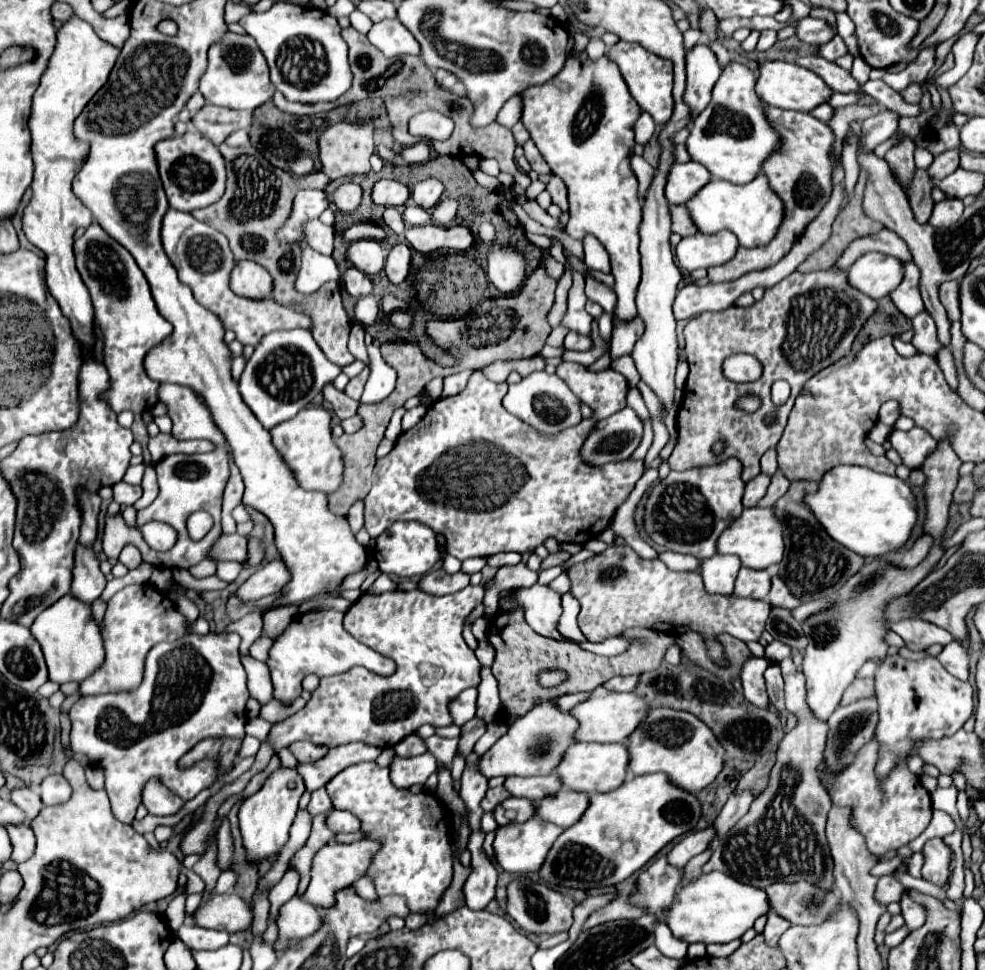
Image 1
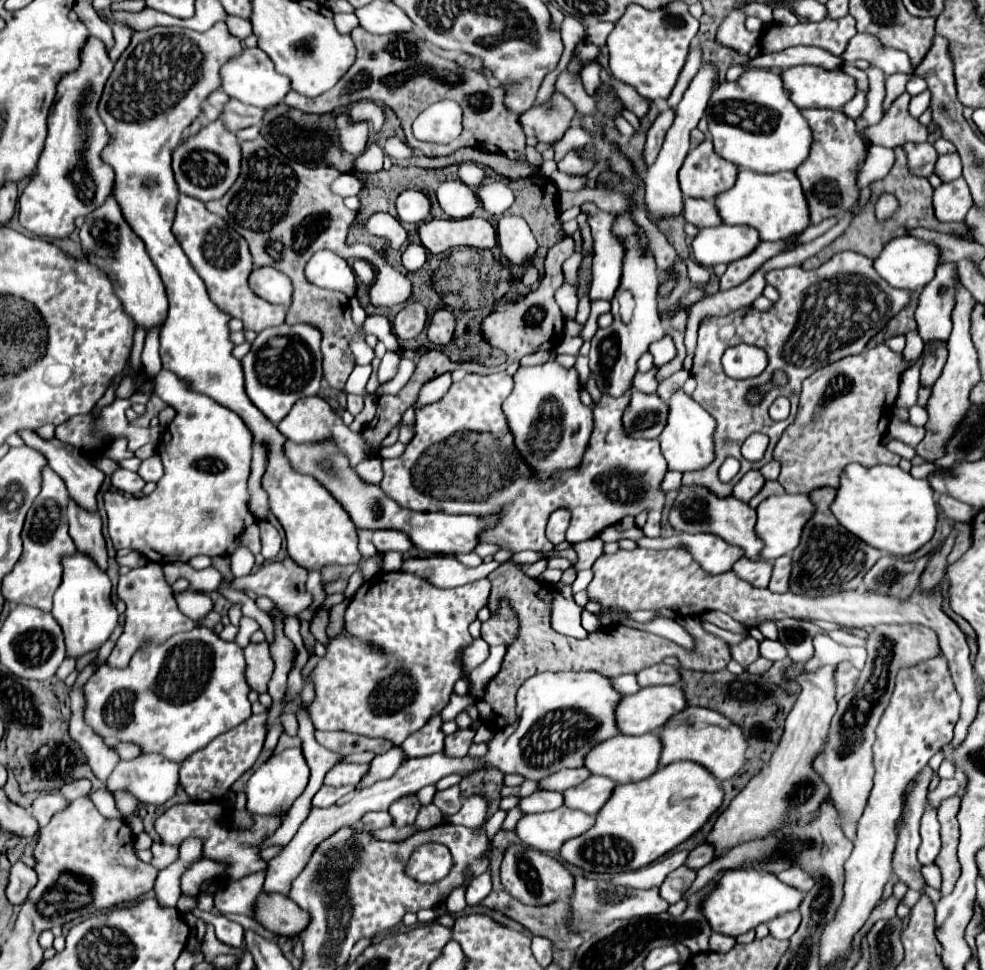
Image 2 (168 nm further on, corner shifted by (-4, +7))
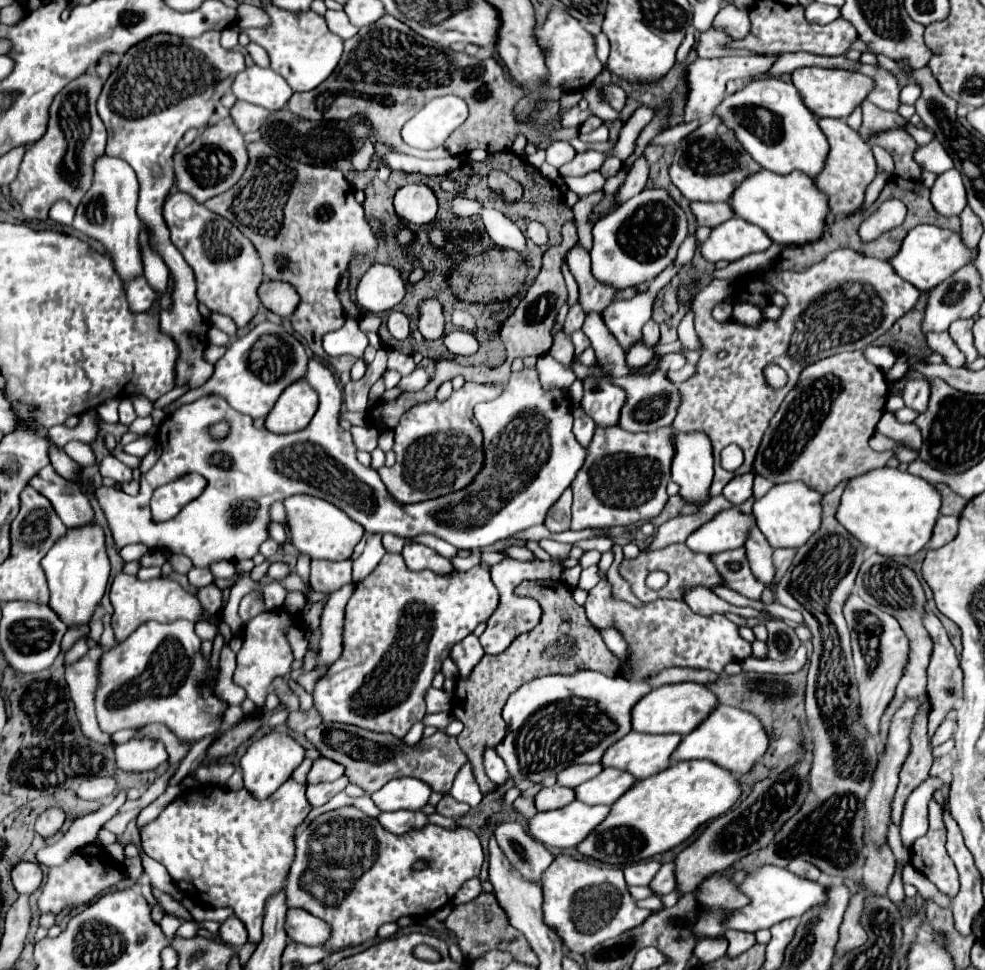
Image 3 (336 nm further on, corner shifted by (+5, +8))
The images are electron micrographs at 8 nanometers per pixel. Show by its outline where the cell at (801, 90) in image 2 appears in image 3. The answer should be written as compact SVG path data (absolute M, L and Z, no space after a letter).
M818 66L798 68L798 72L792 74L792 82L802 92L806 106L818 118L840 118L840 120L848 118L854 112L854 108L858 108L874 88L874 80L860 72L826 70L826 68L818 68Z

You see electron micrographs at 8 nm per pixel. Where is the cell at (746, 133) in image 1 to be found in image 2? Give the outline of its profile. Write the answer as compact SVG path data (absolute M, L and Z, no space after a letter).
M751 67L745 69L737 81L721 83L709 99L707 123L715 153L755 173L795 171L811 147L811 129L807 121L783 91L779 73L769 69Z

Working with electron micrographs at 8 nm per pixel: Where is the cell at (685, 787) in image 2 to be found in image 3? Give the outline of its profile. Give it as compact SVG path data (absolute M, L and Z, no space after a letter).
M712 760L676 762L664 772L640 780L630 792L618 798L610 816L576 850L586 858L606 864L630 864L652 858L682 844L704 822L726 814L740 794L738 778Z

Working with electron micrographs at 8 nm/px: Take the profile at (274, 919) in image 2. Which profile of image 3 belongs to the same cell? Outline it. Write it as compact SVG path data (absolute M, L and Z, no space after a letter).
M288 910L286 916L286 934L294 942L306 944L306 946L324 946L326 940L330 940L332 928L328 922L310 916L308 912L302 910Z

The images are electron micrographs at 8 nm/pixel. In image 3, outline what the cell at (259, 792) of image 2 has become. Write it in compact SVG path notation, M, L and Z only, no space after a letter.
M270 732L256 742L252 742L246 754L240 758L240 768L244 770L244 786L260 800L268 798L274 790L278 790L290 776L292 770L304 760L304 748L290 736L282 732Z

